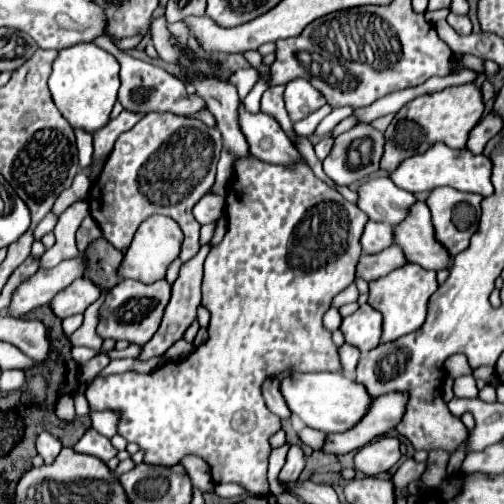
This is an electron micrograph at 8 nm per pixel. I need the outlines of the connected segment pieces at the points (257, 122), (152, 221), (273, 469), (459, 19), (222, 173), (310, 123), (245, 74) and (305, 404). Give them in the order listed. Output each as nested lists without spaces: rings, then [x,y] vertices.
[[[240,102],[238,126],[246,136],[250,154],[254,154],[256,158],[270,164],[282,164],[282,166],[288,166],[300,158],[300,152],[296,150],[296,146],[290,142],[286,132],[272,116],[264,112],[252,114]]]
[[[162,214],[150,216],[146,226],[142,228],[142,224],[140,224],[138,232],[134,234],[134,240],[132,240],[130,248],[126,250],[124,260],[118,268],[118,276],[136,278],[136,280],[142,280],[142,282],[154,282],[158,278],[164,278],[168,264],[174,258],[178,258],[178,254],[180,254],[182,240],[184,240],[182,230],[180,230],[180,226],[176,226],[176,222],[172,218],[162,216]]]
[[[284,444],[284,446],[274,448],[274,450],[270,452],[270,458],[268,458],[268,462],[270,462],[270,466],[268,466],[268,482],[270,482],[270,492],[272,492],[272,494],[284,494],[284,492],[286,492],[286,490],[278,484],[278,474],[280,474],[280,470],[282,470],[282,466],[284,466],[288,448],[290,448],[290,444]]]
[[[454,12],[448,14],[448,24],[458,32],[458,34],[470,34],[472,32],[472,24],[468,16],[458,16]]]
[[[222,150],[222,156],[220,156],[220,162],[218,162],[218,174],[216,174],[216,182],[214,182],[214,188],[218,194],[226,196],[226,188],[230,186],[230,176],[232,176],[232,162],[234,162],[234,156],[230,150]]]
[[[322,106],[320,110],[316,110],[314,114],[310,114],[308,118],[304,118],[304,120],[300,120],[300,122],[296,122],[294,124],[294,132],[298,134],[298,136],[312,136],[314,134],[314,130],[316,130],[316,126],[322,122],[322,118],[324,116],[328,116],[332,112],[332,106]]]
[[[251,67],[237,70],[228,78],[228,82],[232,82],[232,84],[238,88],[240,100],[246,98],[246,94],[252,90],[252,86],[256,84],[256,80],[258,80],[258,74],[256,74],[256,70]]]
[[[294,372],[292,376],[280,382],[280,392],[292,414],[296,414],[306,426],[320,430],[324,434],[344,432],[346,428],[352,428],[352,424],[356,424],[366,414],[366,408],[370,406],[370,400],[372,400],[366,388],[362,388],[354,380],[348,380],[340,372],[332,372],[332,374],[330,372],[318,372],[318,374]]]

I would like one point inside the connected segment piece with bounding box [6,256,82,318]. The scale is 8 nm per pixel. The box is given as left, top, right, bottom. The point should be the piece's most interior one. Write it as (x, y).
(39, 289)

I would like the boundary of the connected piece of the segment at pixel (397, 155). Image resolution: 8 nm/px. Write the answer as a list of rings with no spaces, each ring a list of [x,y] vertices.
[[[476,84],[450,86],[440,92],[424,94],[408,102],[392,120],[386,130],[386,148],[382,156],[380,168],[390,172],[402,160],[414,156],[416,152],[426,152],[436,142],[444,142],[450,148],[466,148],[466,140],[470,130],[478,124],[484,114],[484,102],[480,88]]]

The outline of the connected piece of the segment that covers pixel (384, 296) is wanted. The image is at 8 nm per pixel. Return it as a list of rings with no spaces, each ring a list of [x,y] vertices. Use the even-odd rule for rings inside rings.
[[[404,264],[392,272],[388,272],[382,278],[376,278],[370,282],[368,292],[368,304],[382,314],[382,342],[392,342],[400,336],[406,336],[414,330],[418,330],[424,324],[426,318],[426,304],[428,296],[434,294],[438,288],[436,272],[418,268],[416,264]]]

